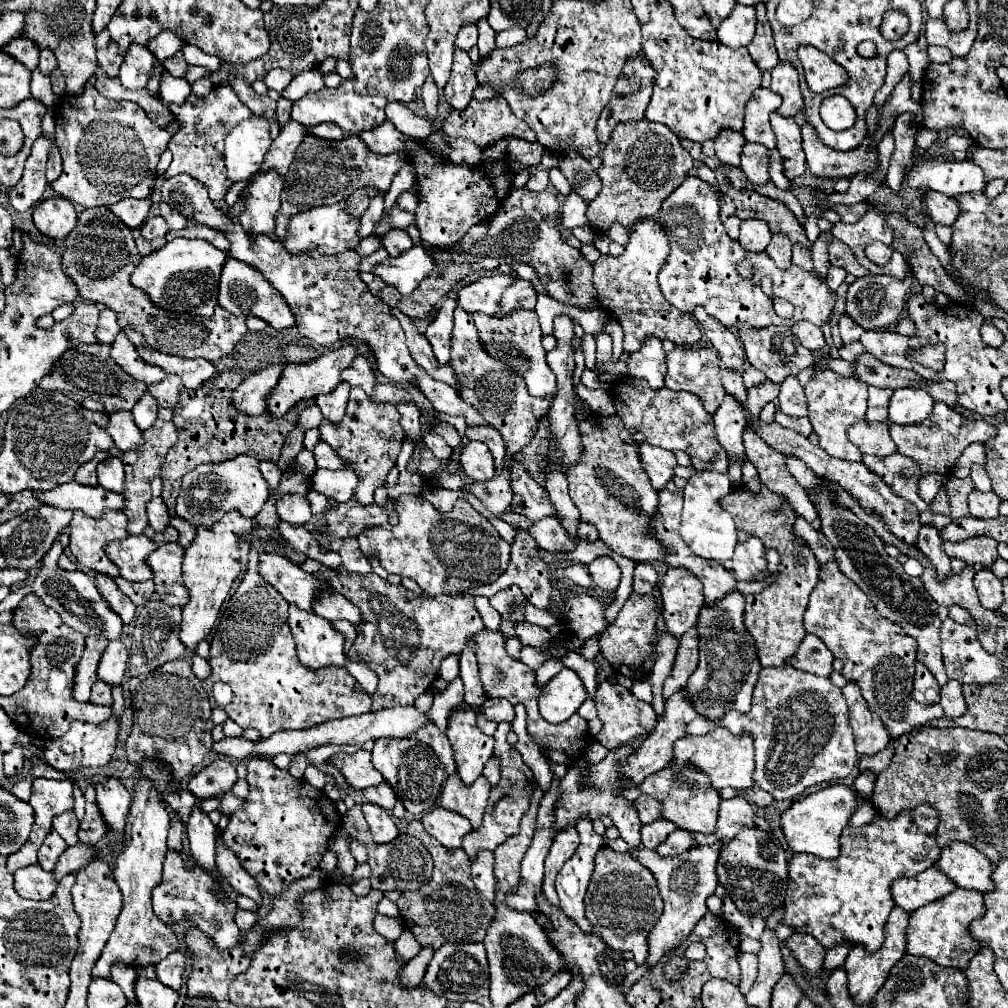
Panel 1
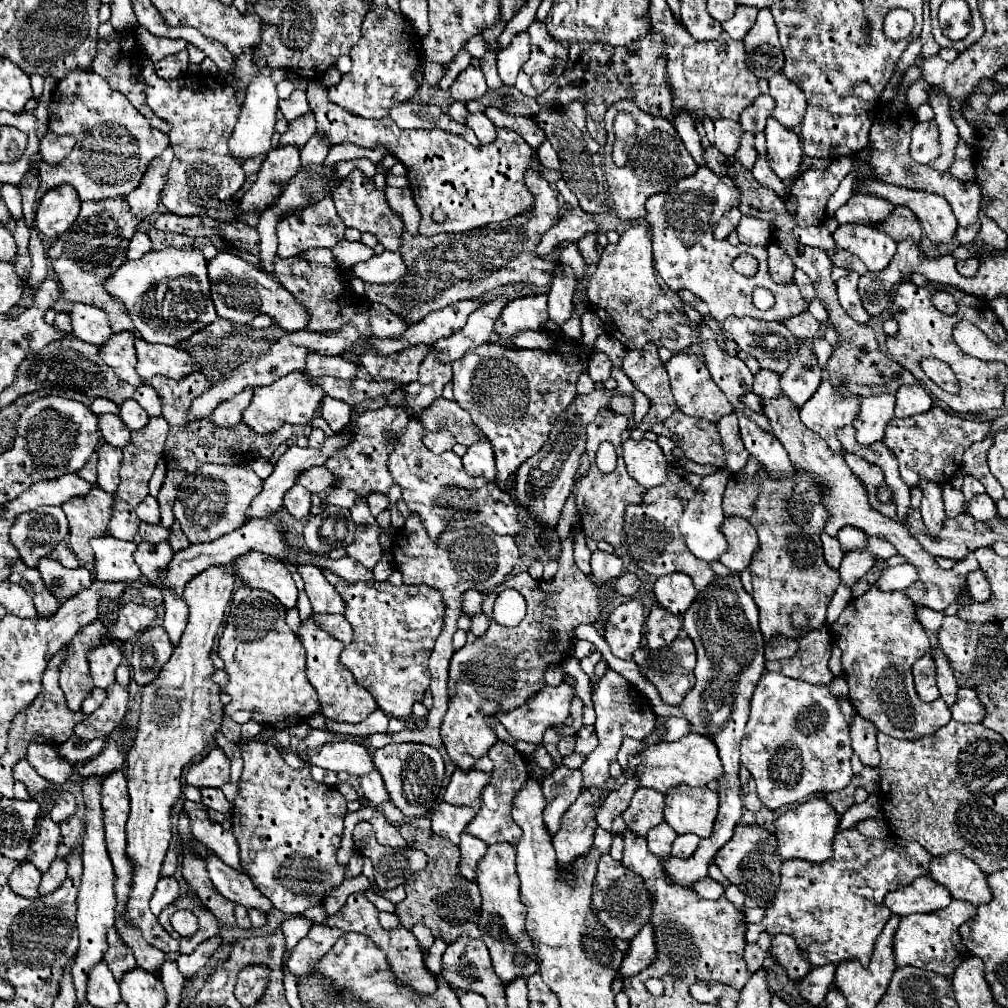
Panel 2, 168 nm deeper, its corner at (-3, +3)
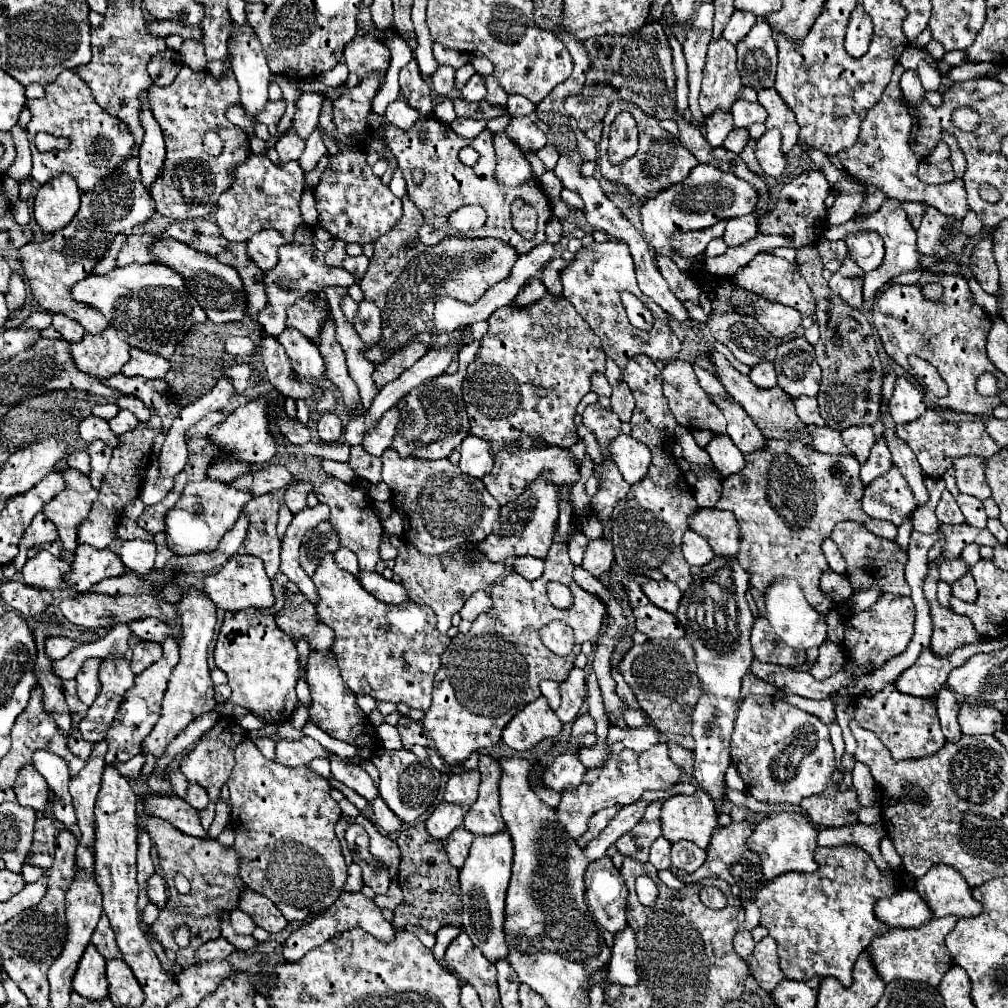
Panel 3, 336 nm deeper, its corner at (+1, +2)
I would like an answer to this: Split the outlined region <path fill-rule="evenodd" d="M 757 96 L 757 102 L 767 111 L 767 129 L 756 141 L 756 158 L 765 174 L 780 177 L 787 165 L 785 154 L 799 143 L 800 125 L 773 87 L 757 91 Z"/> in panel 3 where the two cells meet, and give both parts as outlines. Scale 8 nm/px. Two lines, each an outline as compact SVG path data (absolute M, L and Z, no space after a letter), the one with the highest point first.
M773 87L757 91L757 96L759 105L767 111L767 120L764 122L766 128L779 130L781 150L785 154L790 152L793 146L799 143L800 125L798 125L794 112Z
M766 129L756 141L756 158L768 176L780 177L786 168L786 155L781 150L781 133L777 129Z

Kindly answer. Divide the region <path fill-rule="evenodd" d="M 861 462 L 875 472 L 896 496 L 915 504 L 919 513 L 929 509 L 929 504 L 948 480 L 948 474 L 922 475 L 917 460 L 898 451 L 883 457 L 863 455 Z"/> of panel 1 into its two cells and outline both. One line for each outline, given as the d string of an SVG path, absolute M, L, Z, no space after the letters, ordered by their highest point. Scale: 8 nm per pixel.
M894 452L889 456L863 455L861 460L871 472L875 472L884 484L900 498L915 504L919 513L929 509L929 504L923 500L919 492L919 480L922 478L920 464L902 452Z
M928 473L922 475L919 480L919 492L923 500L930 504L937 496L937 492L941 487L945 486L948 480L948 474Z

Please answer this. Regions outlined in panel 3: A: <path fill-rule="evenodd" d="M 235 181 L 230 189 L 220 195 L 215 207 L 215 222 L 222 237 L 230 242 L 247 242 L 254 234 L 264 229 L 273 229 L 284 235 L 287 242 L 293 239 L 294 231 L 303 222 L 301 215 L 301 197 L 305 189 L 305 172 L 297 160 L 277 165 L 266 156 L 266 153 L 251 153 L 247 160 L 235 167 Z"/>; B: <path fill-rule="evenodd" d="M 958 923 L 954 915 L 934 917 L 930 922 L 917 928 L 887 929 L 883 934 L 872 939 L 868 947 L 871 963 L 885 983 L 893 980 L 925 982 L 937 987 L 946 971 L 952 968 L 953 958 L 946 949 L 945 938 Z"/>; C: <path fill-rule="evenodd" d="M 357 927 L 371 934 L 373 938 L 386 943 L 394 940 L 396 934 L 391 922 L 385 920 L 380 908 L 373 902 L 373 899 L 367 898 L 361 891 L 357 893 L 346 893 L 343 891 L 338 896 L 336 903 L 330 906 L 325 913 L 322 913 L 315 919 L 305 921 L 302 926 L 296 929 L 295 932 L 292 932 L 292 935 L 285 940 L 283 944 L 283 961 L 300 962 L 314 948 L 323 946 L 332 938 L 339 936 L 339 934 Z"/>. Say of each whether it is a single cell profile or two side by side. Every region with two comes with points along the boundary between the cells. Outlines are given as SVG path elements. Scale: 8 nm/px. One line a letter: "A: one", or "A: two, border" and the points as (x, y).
A: one
B: one
C: one

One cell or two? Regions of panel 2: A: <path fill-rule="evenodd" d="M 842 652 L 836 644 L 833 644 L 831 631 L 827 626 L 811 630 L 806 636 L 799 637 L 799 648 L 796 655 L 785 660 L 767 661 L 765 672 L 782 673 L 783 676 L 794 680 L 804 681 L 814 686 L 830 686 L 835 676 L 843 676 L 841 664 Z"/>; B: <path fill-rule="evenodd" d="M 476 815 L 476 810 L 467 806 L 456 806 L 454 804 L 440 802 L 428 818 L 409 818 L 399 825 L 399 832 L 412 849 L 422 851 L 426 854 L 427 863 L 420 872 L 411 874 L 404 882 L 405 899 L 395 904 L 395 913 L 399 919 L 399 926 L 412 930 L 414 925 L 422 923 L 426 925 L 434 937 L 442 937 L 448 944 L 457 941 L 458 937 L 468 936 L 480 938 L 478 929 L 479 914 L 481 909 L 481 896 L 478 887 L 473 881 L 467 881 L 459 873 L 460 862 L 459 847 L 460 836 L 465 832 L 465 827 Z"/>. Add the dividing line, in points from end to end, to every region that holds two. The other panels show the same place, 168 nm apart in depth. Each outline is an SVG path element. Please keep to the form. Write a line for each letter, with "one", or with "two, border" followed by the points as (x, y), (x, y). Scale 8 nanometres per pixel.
A: two, border (833, 644), (827, 661), (827, 668), (834, 676)
B: two, border (429, 818), (430, 829), (435, 834), (445, 837), (456, 844)

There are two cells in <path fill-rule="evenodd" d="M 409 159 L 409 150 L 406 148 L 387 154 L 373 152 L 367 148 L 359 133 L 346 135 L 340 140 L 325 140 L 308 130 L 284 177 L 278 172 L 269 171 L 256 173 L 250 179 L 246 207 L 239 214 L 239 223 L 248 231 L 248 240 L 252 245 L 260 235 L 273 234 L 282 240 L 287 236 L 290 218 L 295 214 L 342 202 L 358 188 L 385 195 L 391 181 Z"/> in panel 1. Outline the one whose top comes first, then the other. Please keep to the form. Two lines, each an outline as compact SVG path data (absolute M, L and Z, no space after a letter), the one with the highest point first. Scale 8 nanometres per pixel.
M306 131L301 145L288 172L284 174L281 206L276 219L275 237L282 240L287 236L290 218L317 206L336 204L346 200L354 190L364 188L373 194L385 195L393 178L409 161L409 150L378 154L367 148L359 133L352 133L340 140L325 140Z
M269 171L256 173L249 182L246 207L239 214L239 223L248 231L248 240L253 245L260 235L275 234L284 180L278 172Z

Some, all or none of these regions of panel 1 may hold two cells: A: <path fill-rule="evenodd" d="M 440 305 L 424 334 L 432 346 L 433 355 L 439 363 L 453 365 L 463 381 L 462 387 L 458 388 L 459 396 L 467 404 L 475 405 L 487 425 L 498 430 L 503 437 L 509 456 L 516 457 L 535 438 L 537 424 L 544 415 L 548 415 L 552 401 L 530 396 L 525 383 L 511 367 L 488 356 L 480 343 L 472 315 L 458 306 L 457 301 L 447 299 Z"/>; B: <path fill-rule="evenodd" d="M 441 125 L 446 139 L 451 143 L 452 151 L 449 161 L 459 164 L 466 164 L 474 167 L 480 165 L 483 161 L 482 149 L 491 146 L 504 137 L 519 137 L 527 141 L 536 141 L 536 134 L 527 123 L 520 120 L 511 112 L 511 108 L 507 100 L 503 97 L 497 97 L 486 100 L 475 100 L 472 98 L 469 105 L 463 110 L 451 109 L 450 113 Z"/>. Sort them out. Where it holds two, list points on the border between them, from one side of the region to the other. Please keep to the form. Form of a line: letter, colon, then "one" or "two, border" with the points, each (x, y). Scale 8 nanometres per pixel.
A: two, border (457, 304), (453, 311), (453, 325), (449, 348), (450, 362)
B: two, border (446, 135), (468, 138), (482, 148)

